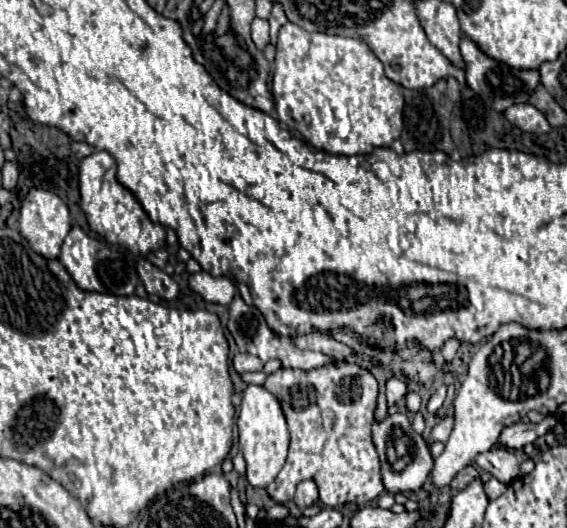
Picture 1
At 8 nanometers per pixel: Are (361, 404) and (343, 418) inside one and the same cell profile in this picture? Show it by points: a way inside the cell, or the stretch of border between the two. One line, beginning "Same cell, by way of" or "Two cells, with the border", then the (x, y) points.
Same cell, by way of (341, 416)

